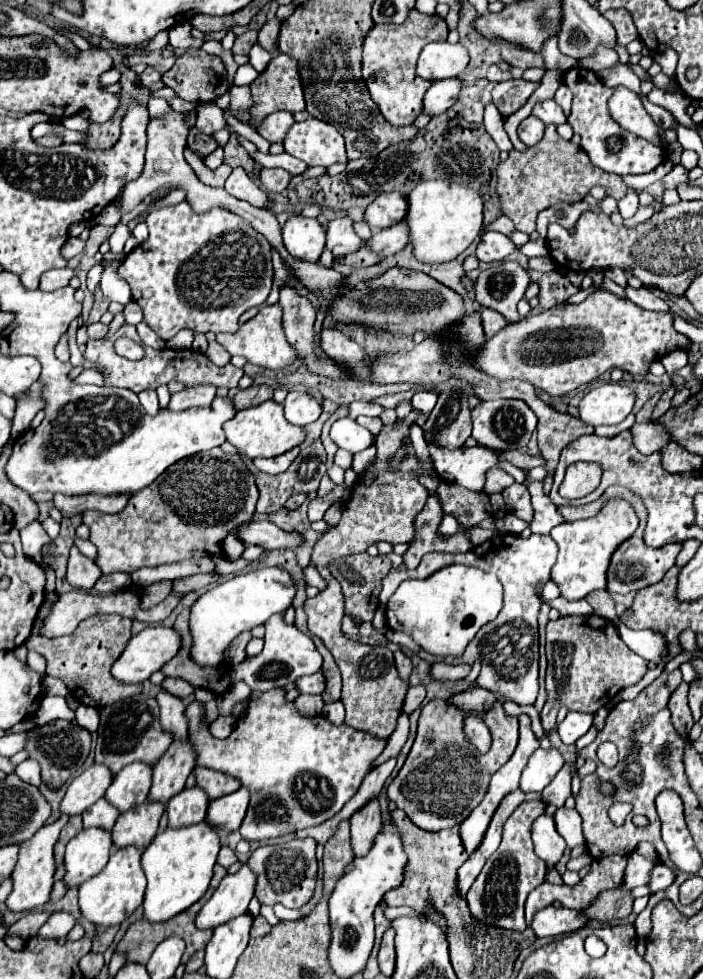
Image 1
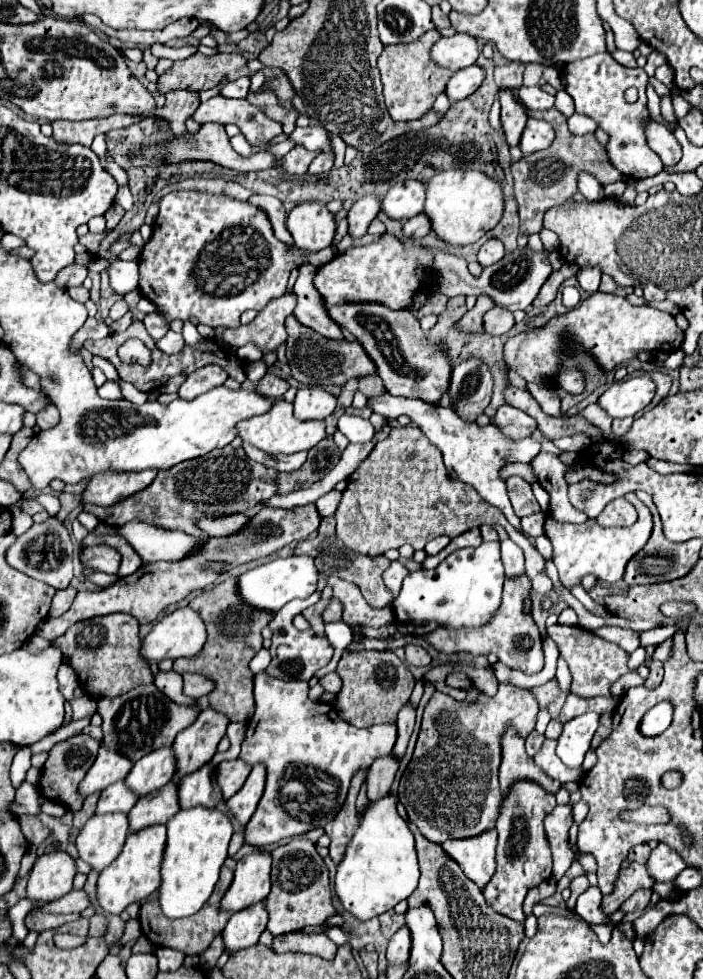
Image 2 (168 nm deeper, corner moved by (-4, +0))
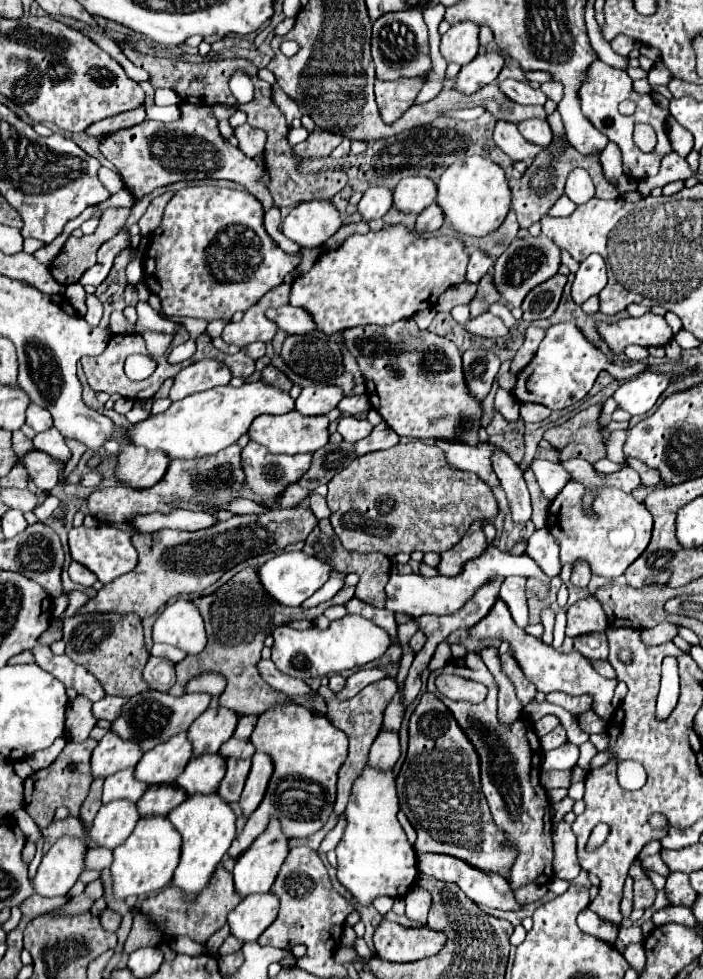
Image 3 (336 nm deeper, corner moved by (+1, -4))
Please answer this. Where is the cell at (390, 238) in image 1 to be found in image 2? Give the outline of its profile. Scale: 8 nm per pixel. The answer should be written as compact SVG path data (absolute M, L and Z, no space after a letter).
M424 213L408 219L408 221L404 223L404 227L402 227L402 235L408 237L408 239L410 239L410 237L420 239L420 237L424 237L424 235L428 235L428 233L430 233L430 223L426 221L426 215L424 215Z

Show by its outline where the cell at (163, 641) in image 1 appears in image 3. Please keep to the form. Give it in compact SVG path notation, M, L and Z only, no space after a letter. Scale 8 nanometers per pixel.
M187 599L167 605L153 625L153 641L175 645L189 655L201 653L207 645L207 635L197 605Z

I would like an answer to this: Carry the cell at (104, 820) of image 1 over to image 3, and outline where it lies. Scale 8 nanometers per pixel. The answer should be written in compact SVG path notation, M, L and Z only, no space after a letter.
M121 769L119 773L113 773L105 779L103 803L115 801L115 799L139 801L145 791L147 791L147 783L137 781L133 775L133 769Z

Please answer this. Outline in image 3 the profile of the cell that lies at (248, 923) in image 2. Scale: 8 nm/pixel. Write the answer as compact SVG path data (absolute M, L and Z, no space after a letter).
M273 893L247 895L231 913L231 935L241 941L257 941L257 937L275 921L279 911L279 899Z

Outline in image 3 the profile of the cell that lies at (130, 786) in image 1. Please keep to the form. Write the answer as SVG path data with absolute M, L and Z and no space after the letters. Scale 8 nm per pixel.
M187 733L173 735L169 741L149 749L135 767L135 777L147 785L171 785L193 757L193 745Z

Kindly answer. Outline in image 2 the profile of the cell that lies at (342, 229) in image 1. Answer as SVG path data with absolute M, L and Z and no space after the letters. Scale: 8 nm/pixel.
M366 195L360 201L356 201L346 217L348 219L348 235L362 237L378 211L380 211L380 199L376 199L374 195Z

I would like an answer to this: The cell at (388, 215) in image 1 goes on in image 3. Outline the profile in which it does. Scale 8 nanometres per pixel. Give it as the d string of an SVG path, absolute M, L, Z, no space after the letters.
M403 177L395 187L393 207L403 213L421 213L425 207L435 203L437 185L429 177Z

